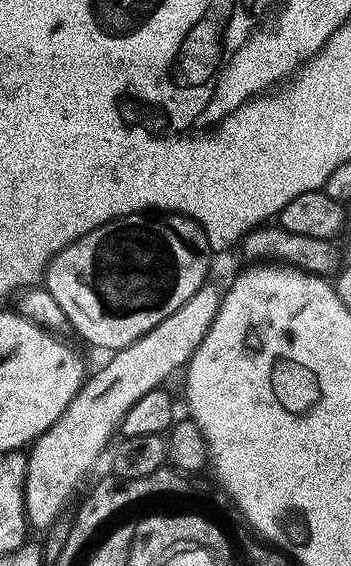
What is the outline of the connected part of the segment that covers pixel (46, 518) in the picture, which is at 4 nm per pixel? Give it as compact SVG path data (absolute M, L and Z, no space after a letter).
M201 289L186 304L180 305L174 313L164 317L159 324L144 333L134 343L122 350L113 352L111 359L114 360L107 367L100 368L94 376L91 374L75 393L74 399L58 416L58 419L34 439L26 461L26 518L31 528L49 529L54 522L64 515L66 511L64 509L69 505L70 498L77 493L82 478L93 469L94 462L101 457L102 450L106 447L106 442L108 442L108 447L111 440L115 438L123 419L130 411L130 407L138 399L144 397L144 393L162 387L165 384L165 379L177 367L182 369L189 364L194 351L201 345L202 339L206 335L206 328L210 320L218 311L219 296L217 294L215 296L209 295L207 291Z

